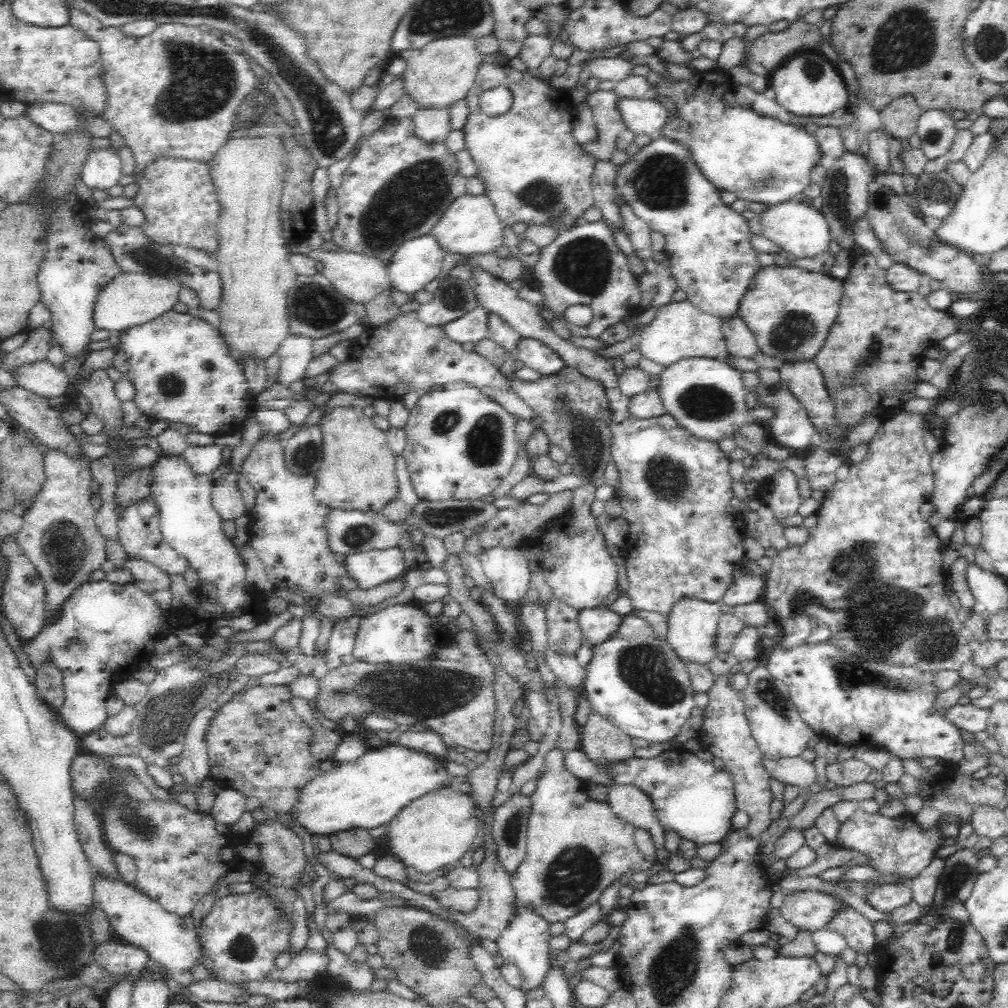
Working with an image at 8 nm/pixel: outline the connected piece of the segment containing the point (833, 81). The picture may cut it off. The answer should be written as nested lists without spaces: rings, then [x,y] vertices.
[[[821,52],[796,53],[768,75],[768,89],[776,102],[798,119],[809,116],[823,117],[837,110],[846,110],[850,93],[837,68]]]

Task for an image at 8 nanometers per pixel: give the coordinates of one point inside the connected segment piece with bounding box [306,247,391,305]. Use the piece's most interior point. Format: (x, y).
(360, 278)

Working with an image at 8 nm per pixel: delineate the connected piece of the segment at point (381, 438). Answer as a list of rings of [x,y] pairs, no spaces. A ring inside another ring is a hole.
[[[337,406],[325,411],[318,423],[322,433],[323,456],[320,471],[315,475],[315,498],[331,510],[375,510],[381,512],[391,501],[399,498],[399,482],[395,473],[395,454],[388,445],[386,431],[378,429],[362,409]]]

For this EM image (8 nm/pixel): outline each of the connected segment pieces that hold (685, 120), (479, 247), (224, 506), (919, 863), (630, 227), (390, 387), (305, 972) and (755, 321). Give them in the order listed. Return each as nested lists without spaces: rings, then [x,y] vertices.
[[[719,69],[694,71],[692,80],[682,82],[676,82],[672,78],[660,80],[658,88],[654,88],[656,94],[670,96],[678,106],[678,116],[668,120],[661,134],[684,144],[693,162],[719,190],[728,190],[742,200],[763,202],[769,206],[794,199],[811,184],[810,174],[822,160],[823,153],[820,151],[818,141],[814,135],[808,134],[804,128],[798,128],[796,124],[785,124],[776,118],[761,116],[750,108],[731,108],[726,105],[722,101],[722,96],[730,90],[731,85],[732,80],[728,71]]]
[[[485,194],[456,197],[443,212],[440,220],[433,226],[431,233],[444,253],[472,256],[494,253],[504,246],[505,225],[498,218],[493,202]]]
[[[222,474],[218,484],[212,490],[212,505],[223,520],[235,521],[247,514],[244,498],[237,487],[238,474]]]
[[[858,808],[846,819],[839,828],[837,842],[840,847],[858,850],[870,856],[870,866],[881,872],[877,884],[896,882],[896,878],[914,878],[924,870],[934,858],[934,852],[942,844],[942,836],[938,833],[938,825],[932,825],[927,831],[922,831],[914,822],[915,817],[903,812],[900,816],[888,818],[880,813],[867,813]]]
[[[620,202],[620,214],[624,221],[625,233],[634,245],[636,256],[645,262],[653,260],[651,228],[648,223],[636,216],[633,208],[627,202]]]
[[[416,311],[407,314],[400,312],[383,325],[361,328],[361,333],[350,343],[347,359],[331,368],[329,380],[337,392],[385,399],[403,396],[408,392],[418,392],[422,396],[431,392],[433,387],[464,382],[473,384],[516,419],[531,421],[535,416],[534,411],[514,392],[497,367],[475,350],[463,350],[462,344],[450,340],[442,327],[428,326],[422,322]]]
[[[308,948],[302,950],[300,954],[296,955],[296,958],[291,959],[292,962],[284,970],[278,970],[278,968],[274,967],[272,972],[269,972],[266,980],[284,981],[284,983],[295,981],[312,982],[314,978],[318,978],[318,974],[328,970],[330,962],[325,953]]]
[[[768,266],[766,268],[760,268],[756,273],[756,276],[752,279],[749,284],[747,291],[741,298],[739,304],[739,316],[742,317],[746,326],[750,328],[754,338],[756,339],[757,346],[760,347],[761,353],[767,357],[774,357],[782,362],[786,361],[803,361],[804,359],[814,359],[817,352],[822,348],[825,343],[826,337],[832,328],[833,322],[836,320],[837,312],[841,303],[841,296],[843,295],[843,280],[835,279],[830,276],[829,273],[824,274],[821,272],[804,271],[804,269],[793,266]]]

